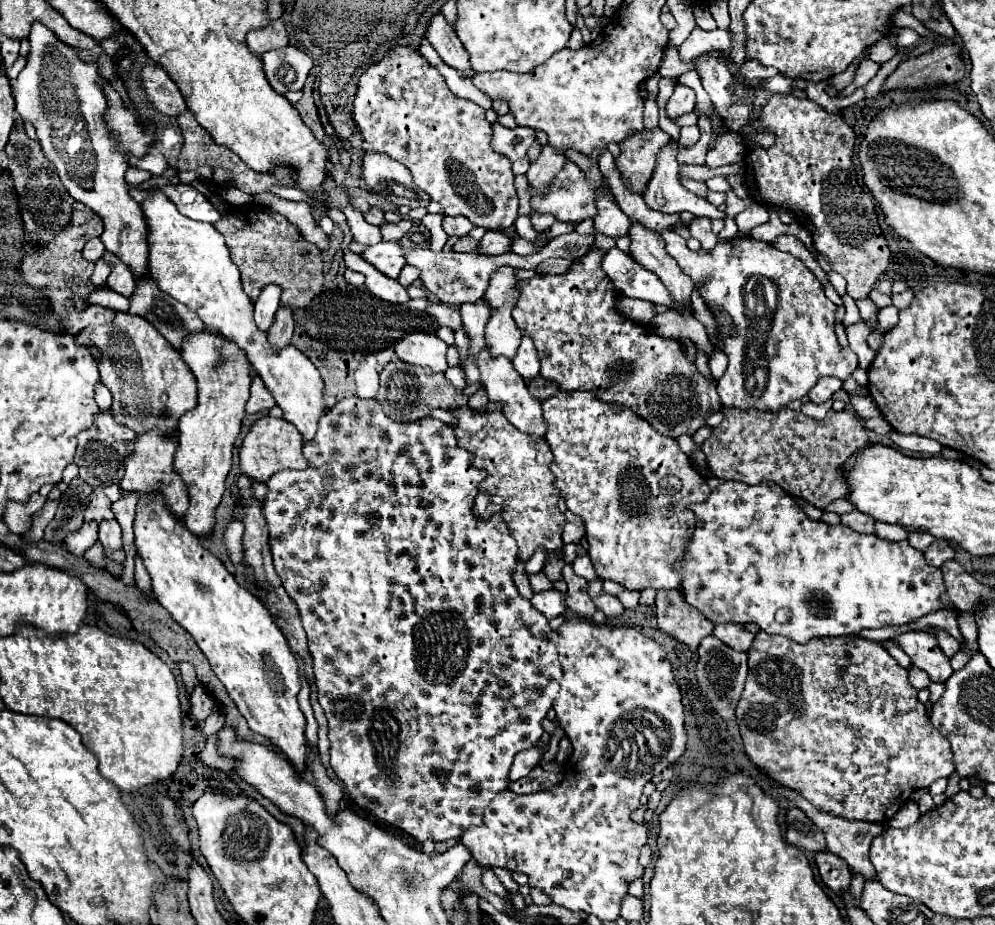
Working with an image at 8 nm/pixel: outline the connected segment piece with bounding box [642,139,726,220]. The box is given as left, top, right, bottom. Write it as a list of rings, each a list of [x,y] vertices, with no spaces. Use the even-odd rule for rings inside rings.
[[[670,139],[664,147],[660,147],[658,155],[656,155],[656,167],[654,167],[654,173],[648,181],[648,187],[644,191],[644,201],[650,209],[656,209],[656,211],[662,211],[662,213],[678,213],[678,211],[689,211],[695,217],[707,216],[711,219],[726,219],[726,214],[720,211],[716,206],[709,203],[706,199],[700,199],[698,195],[690,193],[688,189],[682,187],[682,183],[678,181],[678,161],[676,161],[676,155],[678,155],[678,143],[674,139]]]

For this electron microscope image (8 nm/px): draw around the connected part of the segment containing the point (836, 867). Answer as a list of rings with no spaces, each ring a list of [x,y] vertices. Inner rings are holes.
[[[822,851],[822,853],[814,853],[814,861],[818,865],[820,877],[822,881],[836,893],[842,893],[844,889],[848,889],[850,885],[850,867],[838,859],[834,853],[830,851]]]

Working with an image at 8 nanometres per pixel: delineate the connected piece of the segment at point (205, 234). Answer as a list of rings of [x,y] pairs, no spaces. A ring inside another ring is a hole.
[[[156,191],[142,203],[142,213],[148,223],[148,267],[160,289],[172,295],[176,301],[192,309],[206,327],[222,333],[246,351],[252,369],[262,377],[268,391],[274,395],[276,405],[284,411],[284,419],[294,423],[304,435],[304,441],[314,439],[316,423],[326,411],[324,405],[324,383],[314,363],[294,345],[286,345],[276,351],[268,343],[268,333],[254,323],[254,301],[242,289],[240,271],[230,259],[230,249],[210,223],[194,221],[178,213],[176,205]]]

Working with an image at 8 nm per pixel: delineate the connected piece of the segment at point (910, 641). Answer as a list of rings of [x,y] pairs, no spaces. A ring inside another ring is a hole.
[[[928,627],[924,631],[906,631],[894,641],[910,657],[912,665],[926,671],[932,681],[946,681],[954,673],[950,659],[942,653],[936,641],[936,627]]]

